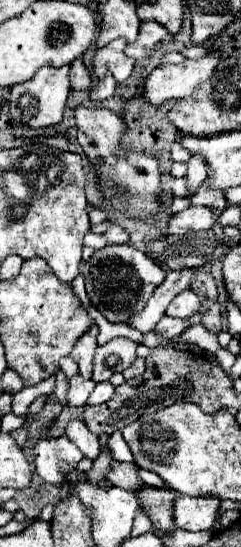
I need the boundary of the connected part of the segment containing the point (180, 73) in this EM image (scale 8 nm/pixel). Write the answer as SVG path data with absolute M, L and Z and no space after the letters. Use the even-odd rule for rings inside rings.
M211 48L199 60L185 60L183 64L161 64L145 80L145 96L153 106L167 100L191 96L197 84L205 82L217 68L221 50Z

